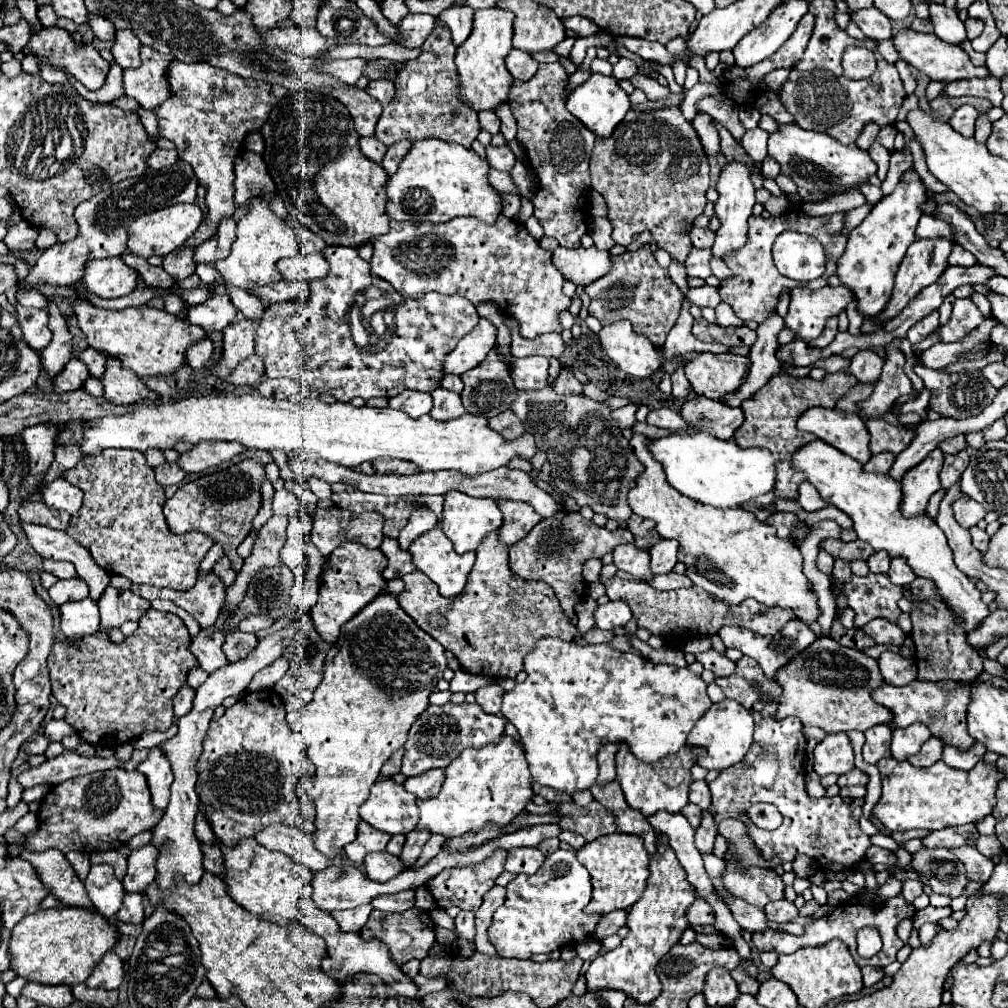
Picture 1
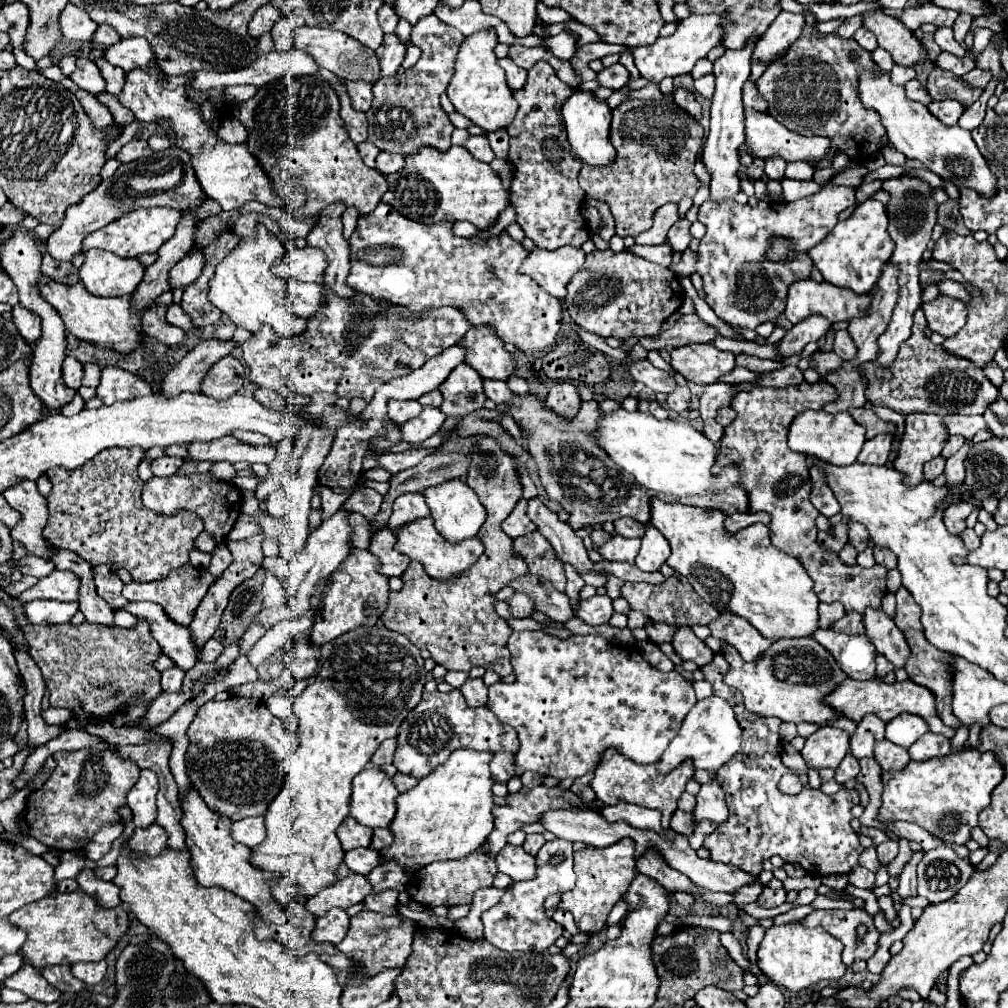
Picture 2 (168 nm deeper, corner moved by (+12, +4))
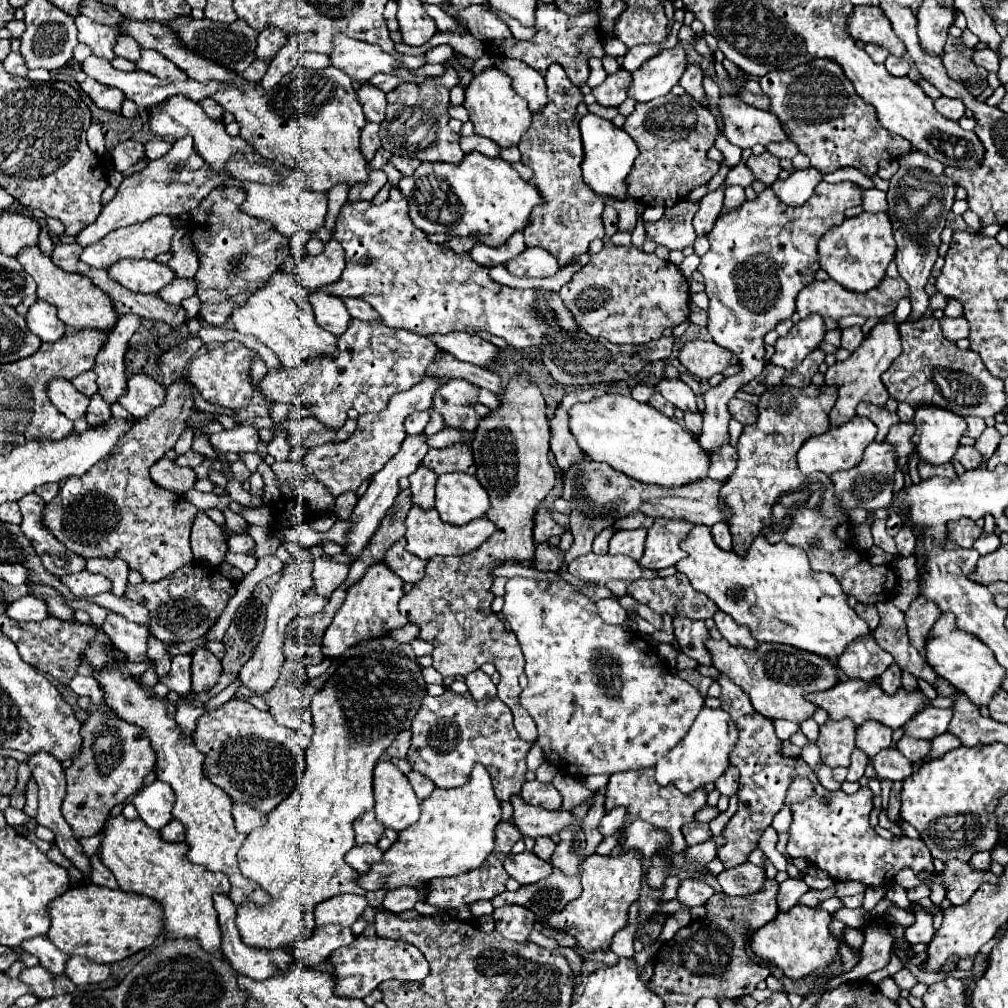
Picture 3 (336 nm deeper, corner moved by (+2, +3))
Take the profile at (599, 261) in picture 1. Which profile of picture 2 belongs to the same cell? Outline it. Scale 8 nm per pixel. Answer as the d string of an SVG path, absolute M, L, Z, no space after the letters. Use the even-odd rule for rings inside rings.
M564 246L558 250L534 248L526 262L522 264L522 272L530 274L546 292L554 298L566 298L568 280L582 270L586 254L580 248Z

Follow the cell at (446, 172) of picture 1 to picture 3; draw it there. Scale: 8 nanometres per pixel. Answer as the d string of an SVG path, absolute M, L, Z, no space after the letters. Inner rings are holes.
M468 153L458 165L420 163L418 171L404 177L398 187L408 201L410 219L420 231L474 237L488 247L500 247L510 235L524 231L532 209L542 203L540 191L524 181L512 165L482 153Z

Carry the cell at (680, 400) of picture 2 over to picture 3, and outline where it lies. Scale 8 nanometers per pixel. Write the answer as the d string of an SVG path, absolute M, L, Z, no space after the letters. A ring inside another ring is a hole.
M686 413L684 419L682 419L682 425L688 427L686 431L690 431L696 437L700 433L700 423L702 423L702 413Z

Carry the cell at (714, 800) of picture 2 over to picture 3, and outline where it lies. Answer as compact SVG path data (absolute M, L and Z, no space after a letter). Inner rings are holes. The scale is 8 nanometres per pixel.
M728 765L728 769L720 775L720 779L716 779L716 789L722 793L722 795L732 795L738 791L738 771L734 765Z

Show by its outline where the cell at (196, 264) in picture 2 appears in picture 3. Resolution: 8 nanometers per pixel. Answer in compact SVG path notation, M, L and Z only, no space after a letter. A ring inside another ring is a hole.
M176 279L176 283L170 283L170 285L164 287L164 291L160 291L158 295L160 295L166 303L170 303L170 305L180 305L182 299L186 299L186 297L190 297L190 295L196 293L194 289L196 289L194 279Z

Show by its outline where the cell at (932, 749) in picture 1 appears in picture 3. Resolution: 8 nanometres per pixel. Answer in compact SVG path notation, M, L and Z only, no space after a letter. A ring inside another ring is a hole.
M894 747L880 751L872 759L872 765L874 765L874 771L880 779L904 781L906 777L912 775L912 763L904 755L900 755L900 751L896 751Z

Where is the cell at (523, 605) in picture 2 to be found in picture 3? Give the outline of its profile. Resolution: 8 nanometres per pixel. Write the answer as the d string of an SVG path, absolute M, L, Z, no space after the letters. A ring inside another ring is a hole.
M508 579L502 613L506 615L526 659L524 673L528 677L528 687L522 691L520 703L536 721L536 743L542 747L550 763L570 775L612 775L654 767L660 757L682 741L704 705L698 689L678 675L672 675L652 645L640 635L626 631L622 625L606 625L598 615L596 603L578 587L562 579Z

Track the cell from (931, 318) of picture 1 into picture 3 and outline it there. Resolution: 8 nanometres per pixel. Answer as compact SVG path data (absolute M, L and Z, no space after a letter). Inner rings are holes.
M924 317L914 323L906 321L898 325L898 335L902 341L900 357L882 373L882 381L892 399L906 401L912 407L918 405L938 405L958 415L978 415L994 417L1004 405L1004 381L990 375L980 355L972 349L958 349L956 343L944 339L940 323L936 317Z

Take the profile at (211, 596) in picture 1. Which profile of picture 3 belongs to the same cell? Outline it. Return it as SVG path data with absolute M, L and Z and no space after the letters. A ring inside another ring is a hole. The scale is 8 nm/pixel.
M188 563L174 575L160 579L158 583L126 585L124 597L140 603L150 611L150 635L160 643L182 643L202 637L222 615L228 599L236 593L232 579L226 579L218 567L204 567L200 563Z

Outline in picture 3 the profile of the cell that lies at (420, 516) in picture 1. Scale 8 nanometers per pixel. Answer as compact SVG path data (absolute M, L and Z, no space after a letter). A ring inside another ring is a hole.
M420 465L408 477L410 491L412 491L412 503L414 505L420 505L424 509L434 507L434 485L436 485L436 479L438 479L438 475L432 469L424 467L424 465Z

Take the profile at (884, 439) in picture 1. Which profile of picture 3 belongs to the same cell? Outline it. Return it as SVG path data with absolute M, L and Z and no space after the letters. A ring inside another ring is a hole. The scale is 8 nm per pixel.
M860 403L856 411L858 411L860 417L868 417L878 427L876 441L884 441L886 435L888 435L890 425L894 425L894 423L900 421L894 411L888 411L884 407L878 407L878 405L872 405L872 403Z

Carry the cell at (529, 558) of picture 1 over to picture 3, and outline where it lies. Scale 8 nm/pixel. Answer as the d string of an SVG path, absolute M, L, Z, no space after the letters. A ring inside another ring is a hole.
M540 543L536 547L536 569L538 571L556 571L564 563L564 555L560 553L558 547L548 547L546 543Z

